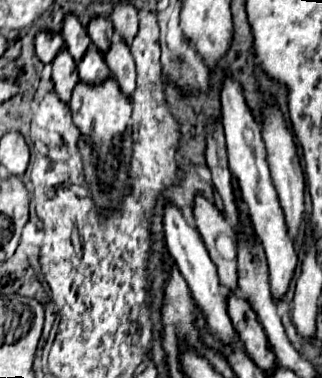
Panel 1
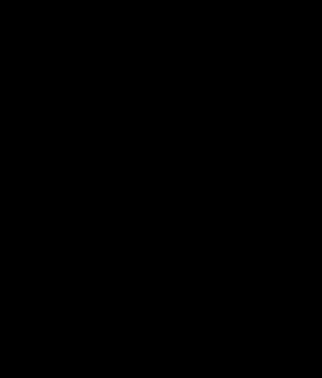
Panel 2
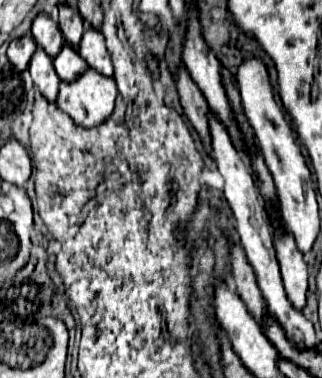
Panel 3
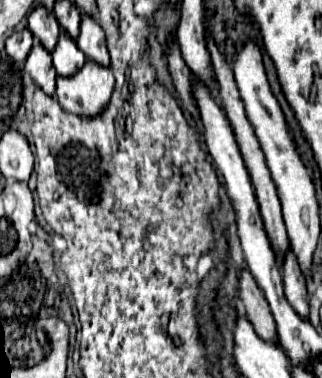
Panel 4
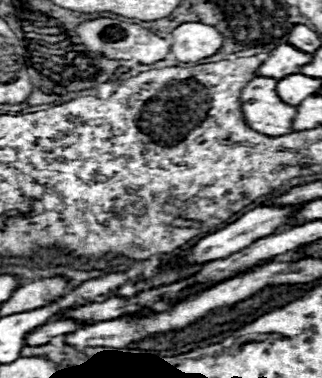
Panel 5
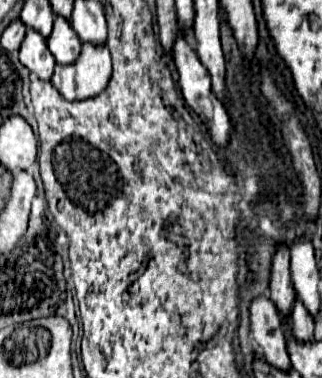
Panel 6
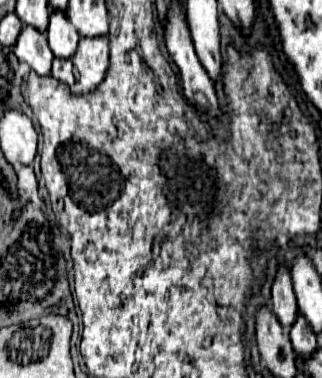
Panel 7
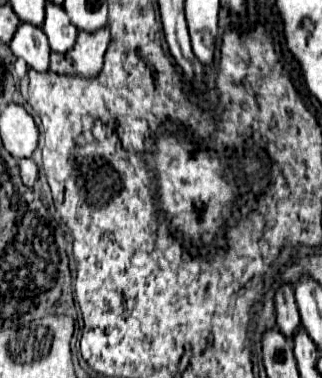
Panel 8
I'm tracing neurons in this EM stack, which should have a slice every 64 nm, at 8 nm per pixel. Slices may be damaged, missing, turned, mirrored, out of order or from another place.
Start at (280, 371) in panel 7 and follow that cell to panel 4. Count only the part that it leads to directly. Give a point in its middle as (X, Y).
(258, 310)

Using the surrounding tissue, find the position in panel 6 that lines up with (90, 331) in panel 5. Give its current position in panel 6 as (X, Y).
(300, 265)

